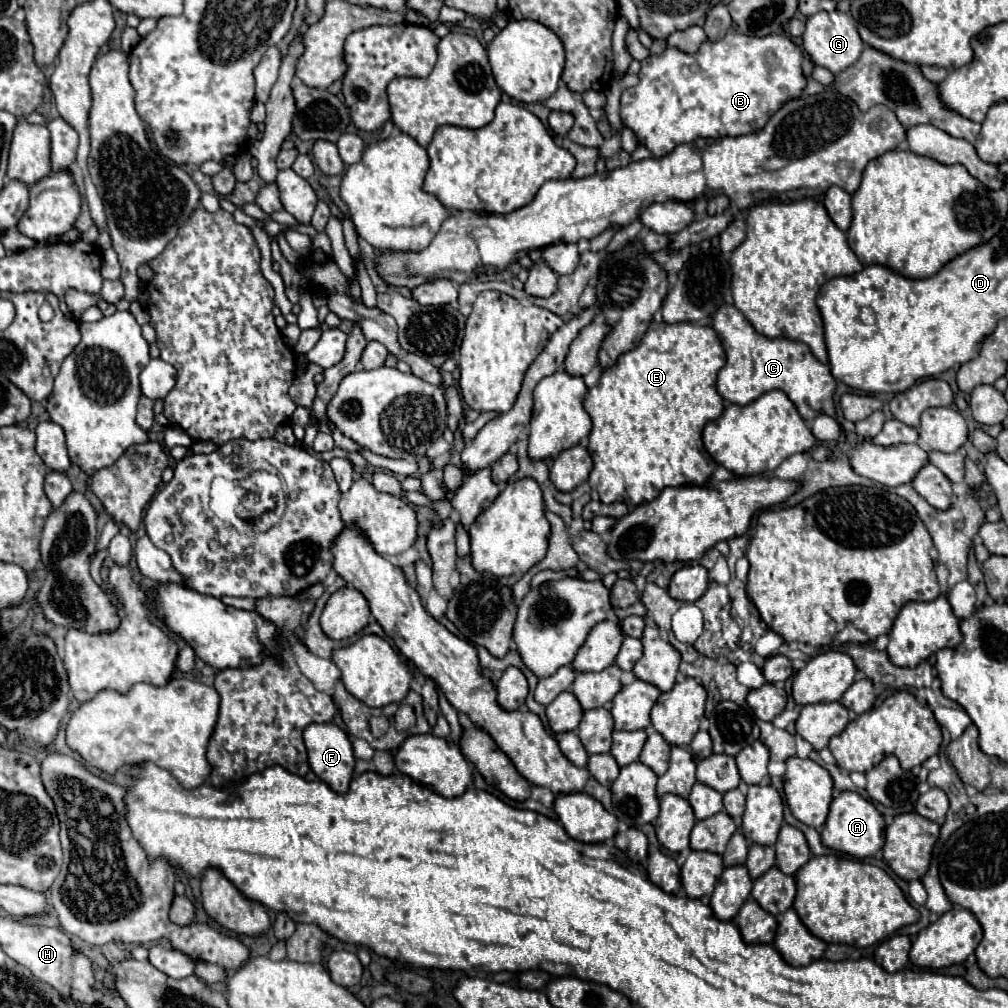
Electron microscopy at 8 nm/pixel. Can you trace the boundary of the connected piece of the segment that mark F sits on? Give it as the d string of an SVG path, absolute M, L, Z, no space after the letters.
M311 723L303 731L303 741L313 773L335 793L347 793L355 767L355 755L347 733L335 723Z

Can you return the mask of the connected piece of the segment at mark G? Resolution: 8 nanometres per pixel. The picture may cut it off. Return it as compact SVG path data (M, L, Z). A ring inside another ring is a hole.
M821 11L821 13L815 13L807 19L805 33L803 33L803 49L809 53L809 57L815 65L825 67L837 75L859 59L859 55L863 51L863 41L859 37L857 25L849 13Z

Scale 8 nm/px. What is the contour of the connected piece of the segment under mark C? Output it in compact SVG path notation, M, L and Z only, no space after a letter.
M723 305L723 309L715 313L711 327L717 331L727 357L727 363L719 371L717 379L717 391L727 403L749 405L763 393L779 389L793 401L793 405L797 407L799 415L805 419L807 425L811 425L813 419L821 413L835 419L833 393L837 381L833 381L829 365L817 361L807 345L783 337L779 339L763 337L733 305Z

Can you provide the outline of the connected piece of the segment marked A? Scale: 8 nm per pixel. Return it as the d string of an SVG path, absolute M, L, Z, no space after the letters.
M841 791L831 801L829 815L827 815L825 827L821 831L821 843L829 849L847 853L851 857L865 859L865 857L875 855L883 847L883 827L885 827L885 821L881 817L881 813L873 807L873 803L863 799L859 793Z

